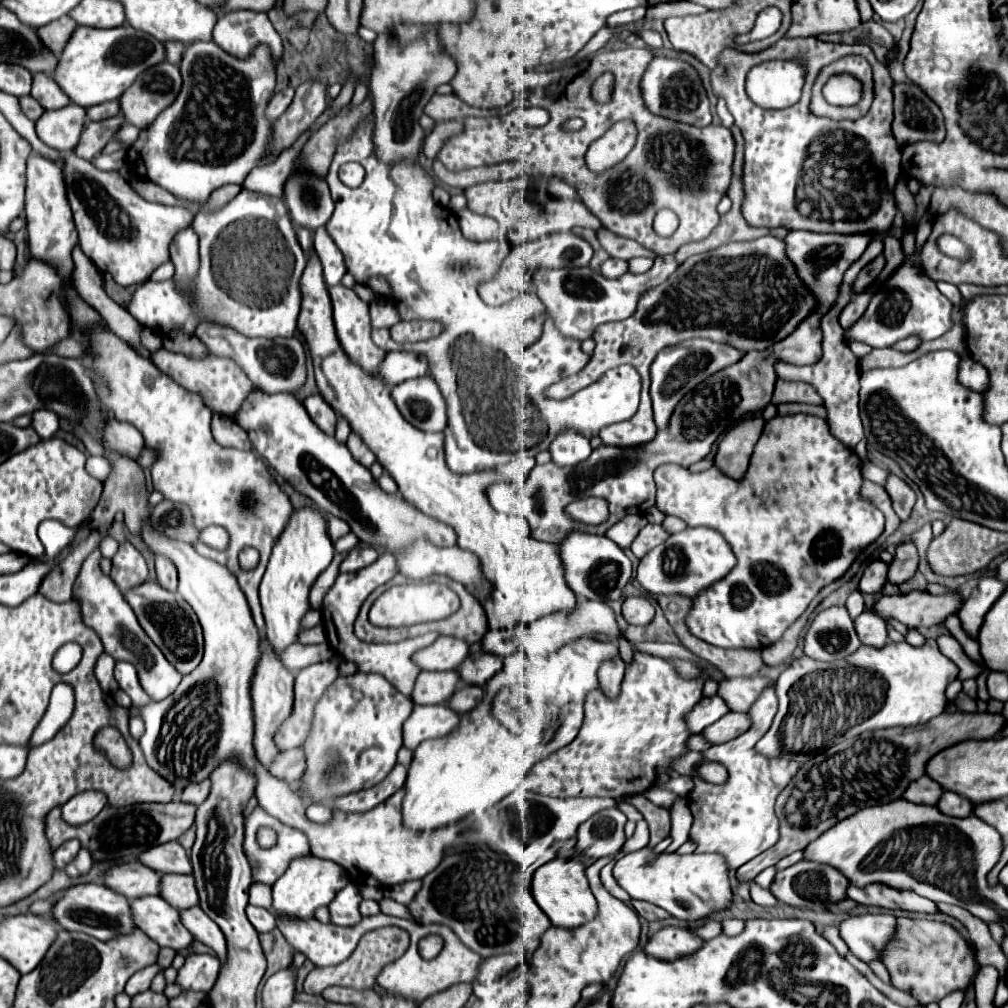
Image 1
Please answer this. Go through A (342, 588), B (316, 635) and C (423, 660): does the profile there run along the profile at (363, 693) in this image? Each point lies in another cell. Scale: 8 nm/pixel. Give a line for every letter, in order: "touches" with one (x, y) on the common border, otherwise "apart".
A: touches (387, 680)
B: apart
C: apart

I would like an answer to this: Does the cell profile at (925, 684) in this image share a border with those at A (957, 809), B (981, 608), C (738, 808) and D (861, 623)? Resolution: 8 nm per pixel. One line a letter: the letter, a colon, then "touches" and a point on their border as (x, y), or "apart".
A: apart
B: apart
C: touches (767, 731)
D: touches (875, 647)

